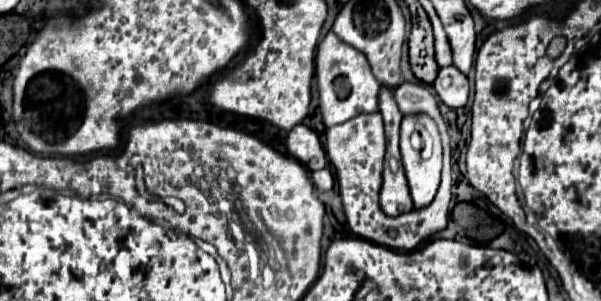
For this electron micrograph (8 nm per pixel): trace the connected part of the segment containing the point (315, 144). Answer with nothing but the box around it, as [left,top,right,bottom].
[287,124,327,172]

